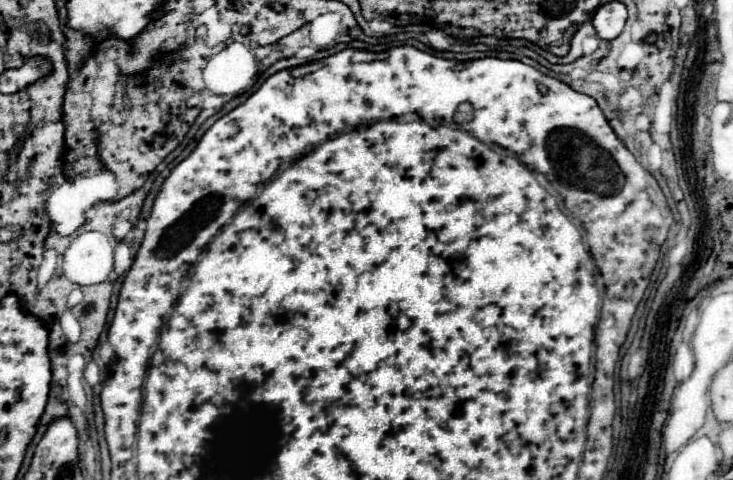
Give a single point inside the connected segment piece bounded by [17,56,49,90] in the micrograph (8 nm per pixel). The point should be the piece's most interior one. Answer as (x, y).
(36, 68)

